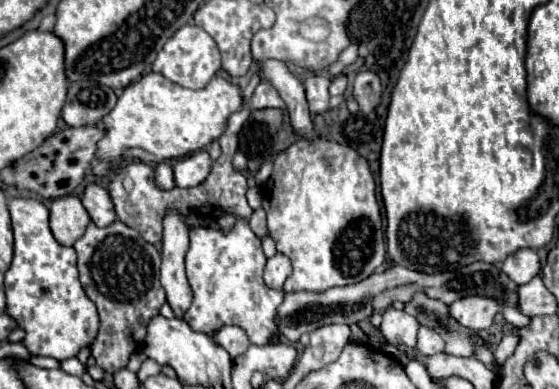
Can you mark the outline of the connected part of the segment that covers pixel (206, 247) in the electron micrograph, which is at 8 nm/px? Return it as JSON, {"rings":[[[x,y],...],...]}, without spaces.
{"rings":[[[237,219],[237,223],[229,231],[213,229],[213,227],[191,227],[189,229],[189,239],[191,247],[185,255],[185,267],[187,267],[187,279],[193,289],[193,303],[183,315],[183,319],[189,323],[191,329],[213,335],[219,327],[223,325],[237,325],[241,327],[249,341],[253,345],[267,345],[271,343],[273,335],[279,333],[279,323],[277,323],[277,307],[285,299],[283,289],[271,289],[263,283],[263,267],[267,257],[263,255],[261,249],[261,239],[251,231],[247,219]]]}

